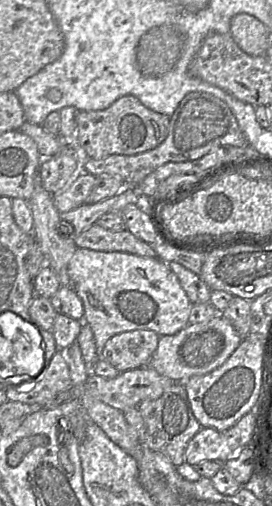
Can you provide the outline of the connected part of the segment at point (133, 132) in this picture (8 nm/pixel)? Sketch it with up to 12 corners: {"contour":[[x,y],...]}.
{"contour":[[133,95],[81,111],[76,141],[92,159],[161,144],[170,117]]}

